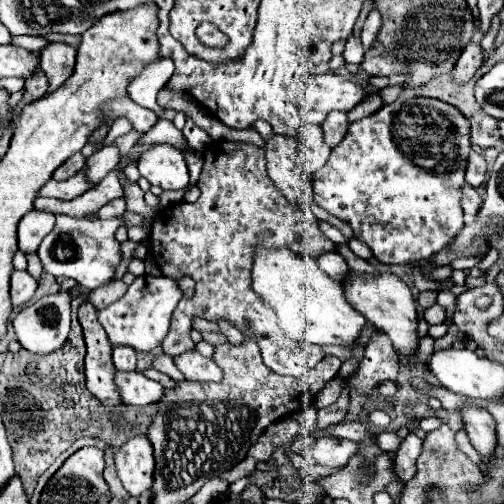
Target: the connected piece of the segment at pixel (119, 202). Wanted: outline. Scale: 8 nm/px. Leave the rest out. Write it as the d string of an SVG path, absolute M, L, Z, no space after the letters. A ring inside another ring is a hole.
M114 198L110 202L106 202L100 210L98 210L98 218L112 218L112 216L122 216L126 210L126 202L124 198Z

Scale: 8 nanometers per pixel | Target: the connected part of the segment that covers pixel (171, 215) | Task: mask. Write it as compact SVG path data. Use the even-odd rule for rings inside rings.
M210 142L204 150L204 168L198 188L200 198L194 204L178 202L158 212L152 222L148 248L162 276L172 280L190 276L196 282L194 296L184 296L172 312L172 324L162 342L162 352L176 358L196 348L190 338L194 318L210 322L226 320L240 332L248 330L256 338L264 364L270 370L284 376L304 376L326 358L326 352L318 346L298 344L294 340L286 342L276 312L266 306L252 288L254 250L260 246L282 246L302 258L316 260L324 252L336 252L338 246L320 232L312 212L310 216L296 216L298 208L292 208L268 180L264 150L250 142Z

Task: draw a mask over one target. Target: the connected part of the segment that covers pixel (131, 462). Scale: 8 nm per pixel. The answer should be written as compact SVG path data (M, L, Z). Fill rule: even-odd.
M146 436L128 440L114 456L116 472L130 496L148 492L154 484L154 456L152 444Z

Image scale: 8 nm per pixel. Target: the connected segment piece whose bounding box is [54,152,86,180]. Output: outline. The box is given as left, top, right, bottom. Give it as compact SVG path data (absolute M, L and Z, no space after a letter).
M76 152L76 154L70 156L60 168L56 168L54 180L68 180L68 178L72 178L72 176L84 166L84 162L86 162L86 158L84 158L80 152Z

